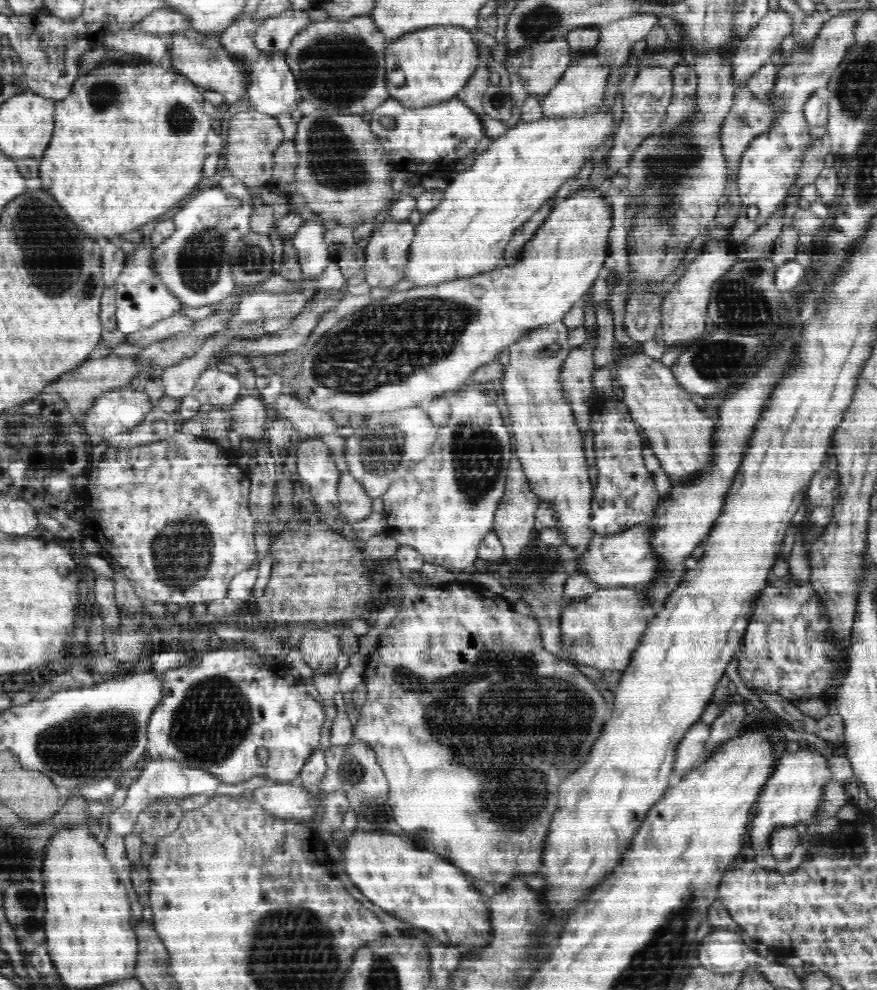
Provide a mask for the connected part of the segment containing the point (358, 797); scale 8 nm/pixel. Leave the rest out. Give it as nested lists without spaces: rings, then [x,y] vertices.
[[[354,741],[345,748],[343,761],[339,767],[338,774],[341,776],[341,786],[343,788],[342,795],[346,796],[350,805],[350,810],[355,812],[357,818],[356,829],[367,833],[390,833],[404,834],[404,830],[396,824],[395,817],[391,806],[387,803],[388,800],[388,783],[386,775],[384,775],[381,766],[379,765],[376,753],[366,744],[361,744],[360,741]]]

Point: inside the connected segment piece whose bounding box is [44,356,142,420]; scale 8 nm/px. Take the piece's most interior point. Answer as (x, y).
(80, 390)

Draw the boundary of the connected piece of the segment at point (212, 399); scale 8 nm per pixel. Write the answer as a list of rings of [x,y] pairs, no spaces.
[[[209,367],[198,376],[190,394],[180,400],[178,411],[183,420],[187,421],[196,416],[202,404],[213,404],[216,407],[234,404],[243,391],[236,375]]]

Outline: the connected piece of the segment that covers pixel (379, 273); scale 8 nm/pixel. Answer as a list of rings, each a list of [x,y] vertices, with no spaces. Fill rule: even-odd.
[[[388,220],[377,225],[369,238],[364,241],[365,247],[365,267],[362,274],[365,273],[365,281],[371,287],[384,288],[392,287],[397,284],[404,274],[404,269],[407,263],[407,254],[409,246],[415,237],[415,228],[407,221],[402,223],[392,223]]]

